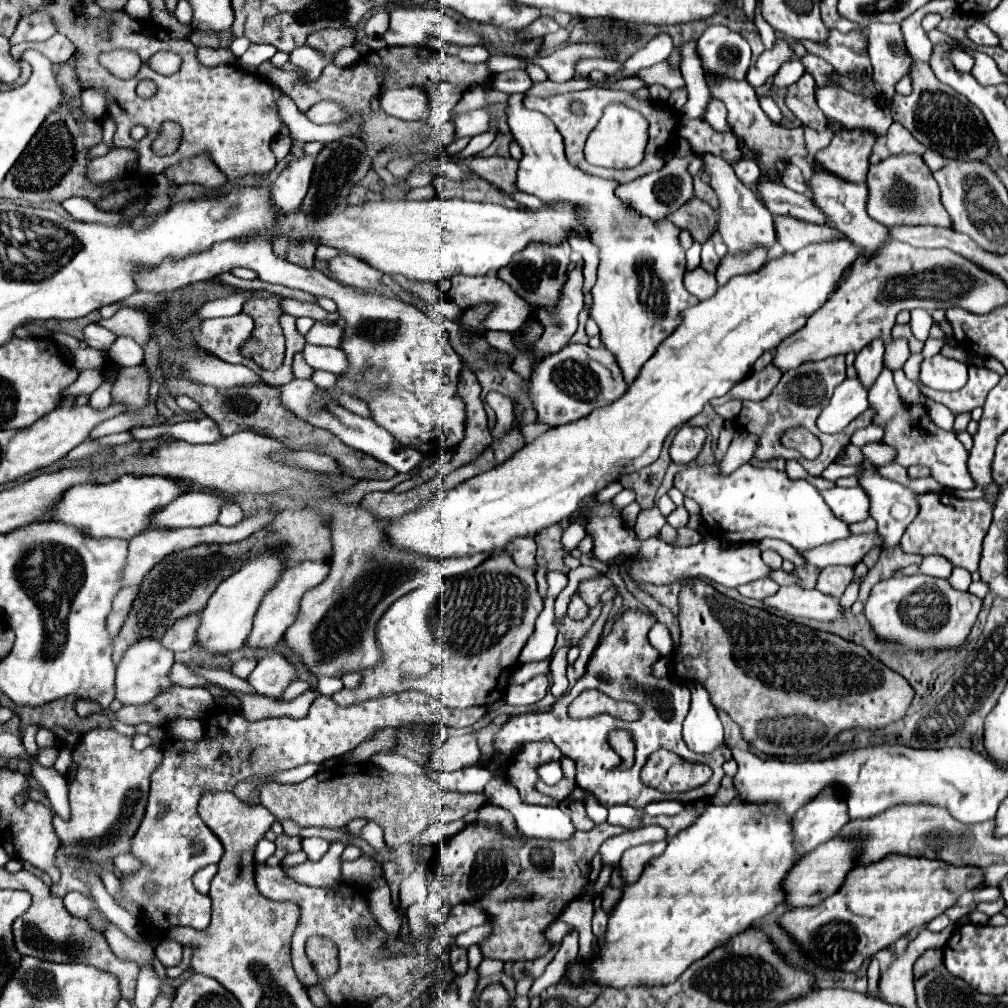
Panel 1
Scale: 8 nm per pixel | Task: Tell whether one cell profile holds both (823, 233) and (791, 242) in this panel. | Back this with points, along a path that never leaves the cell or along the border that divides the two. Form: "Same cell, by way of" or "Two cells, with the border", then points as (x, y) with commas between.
Same cell, by way of (807, 234)

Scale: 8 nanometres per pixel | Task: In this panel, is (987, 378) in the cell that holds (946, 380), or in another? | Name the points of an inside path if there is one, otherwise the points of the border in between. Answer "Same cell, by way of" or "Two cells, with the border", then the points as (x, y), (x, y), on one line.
Two cells, with the border (919, 384), (936, 391), (956, 392), (968, 382), (969, 364)

